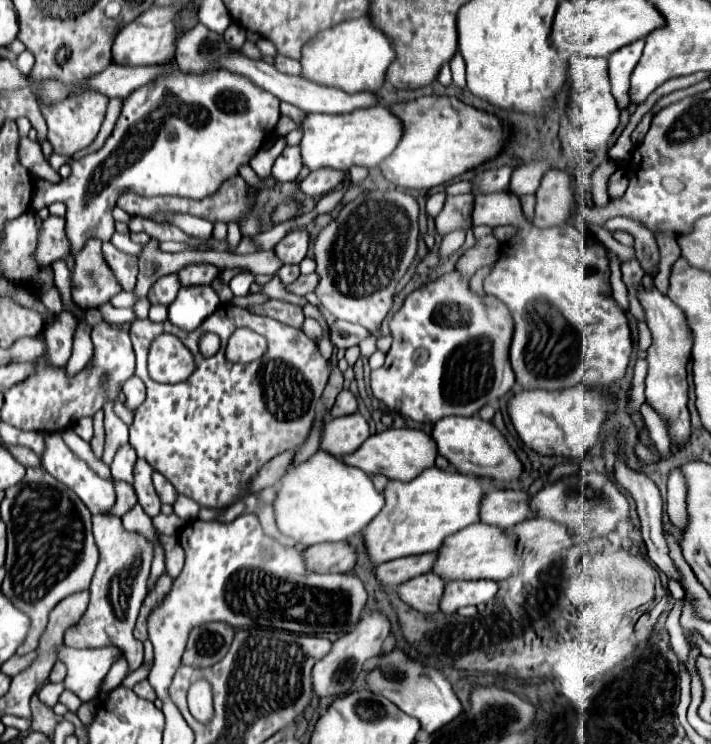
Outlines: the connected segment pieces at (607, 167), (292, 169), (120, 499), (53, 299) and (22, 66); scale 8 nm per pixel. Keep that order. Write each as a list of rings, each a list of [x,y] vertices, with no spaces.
[[[607,160],[607,162],[601,162],[589,176],[589,194],[593,196],[593,202],[595,206],[603,206],[607,204],[609,196],[607,196],[607,180],[609,176],[617,170],[617,164],[615,160]]]
[[[285,146],[285,150],[277,156],[273,164],[273,176],[279,182],[289,182],[299,176],[303,168],[303,160],[299,156],[299,146]]]
[[[121,480],[115,482],[115,492],[117,492],[117,504],[107,514],[113,514],[113,516],[121,518],[127,510],[131,510],[137,504],[137,496],[135,496],[133,486],[127,484],[127,482],[121,482]]]
[[[56,286],[52,287],[43,297],[42,303],[52,314],[59,314],[63,311],[63,302]]]
[[[25,50],[21,56],[17,56],[17,68],[23,72],[23,74],[29,74],[33,70],[33,54],[29,50]]]

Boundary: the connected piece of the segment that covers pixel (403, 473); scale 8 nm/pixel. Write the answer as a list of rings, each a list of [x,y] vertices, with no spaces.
[[[387,428],[385,432],[369,436],[367,442],[361,444],[359,450],[353,454],[343,456],[343,462],[349,466],[355,466],[367,474],[383,474],[389,480],[401,480],[409,482],[423,470],[435,466],[435,456],[437,456],[437,444],[435,440],[425,434],[423,430],[413,430],[413,428]]]

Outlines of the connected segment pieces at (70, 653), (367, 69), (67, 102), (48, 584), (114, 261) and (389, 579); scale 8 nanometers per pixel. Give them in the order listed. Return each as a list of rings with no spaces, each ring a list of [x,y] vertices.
[[[61,646],[59,660],[67,666],[65,688],[73,690],[83,702],[95,700],[101,692],[101,684],[115,660],[115,648],[77,650]]]
[[[367,16],[357,20],[341,22],[329,30],[319,32],[319,36],[313,36],[301,52],[299,64],[301,64],[301,76],[321,84],[321,86],[333,86],[343,92],[375,92],[385,82],[385,72],[389,64],[395,58],[395,50],[391,46],[391,40],[377,30]]]
[[[81,92],[77,96],[71,96],[56,105],[45,106],[39,102],[41,113],[45,120],[47,120],[47,126],[49,126],[49,144],[53,146],[55,154],[61,154],[61,156],[73,156],[75,152],[87,148],[99,128],[105,119],[106,110],[108,106],[109,98],[97,92]]]
[[[27,468],[23,480],[5,490],[1,520],[9,526],[9,536],[39,536],[33,550],[27,548],[27,540],[23,538],[9,542],[9,552],[17,552],[17,560],[21,560],[21,582],[11,582],[5,596],[31,620],[27,640],[17,648],[17,654],[27,654],[37,648],[47,626],[47,616],[55,604],[89,588],[99,552],[91,534],[91,512],[81,504],[75,492],[65,484],[59,484],[59,480],[45,470]]]
[[[104,242],[102,245],[103,258],[107,262],[107,266],[111,268],[115,280],[119,282],[121,290],[133,290],[135,282],[137,282],[137,258],[131,254],[125,254],[111,242]]]
[[[419,554],[419,556],[405,556],[405,558],[397,558],[391,562],[383,562],[379,566],[375,566],[373,574],[375,578],[383,584],[383,586],[399,586],[415,576],[421,576],[423,572],[431,572],[431,566],[435,562],[437,554]]]

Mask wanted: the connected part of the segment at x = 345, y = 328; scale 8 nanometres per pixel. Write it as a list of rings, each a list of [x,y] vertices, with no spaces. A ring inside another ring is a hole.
[[[337,320],[329,326],[329,336],[337,348],[349,348],[359,344],[363,338],[367,338],[371,332],[359,324],[351,324],[345,320]]]

